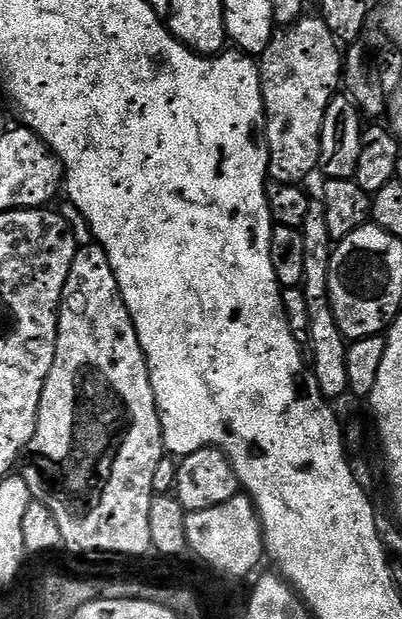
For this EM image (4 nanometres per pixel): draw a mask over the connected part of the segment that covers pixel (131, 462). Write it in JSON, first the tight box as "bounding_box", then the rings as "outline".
{"bounding_box":[20,244,164,558],"outline":[[[97,244],[79,245],[76,256],[72,260],[72,272],[68,272],[66,287],[62,293],[62,303],[58,309],[58,339],[56,340],[56,356],[52,364],[52,372],[48,372],[48,380],[44,384],[44,392],[40,396],[40,412],[36,432],[28,447],[30,463],[21,467],[20,473],[28,484],[33,501],[44,504],[52,516],[56,516],[56,524],[60,528],[62,546],[74,554],[131,554],[138,558],[141,554],[150,554],[152,532],[148,532],[148,508],[152,508],[154,489],[152,476],[156,476],[156,464],[164,457],[162,445],[162,425],[156,408],[156,396],[152,392],[152,380],[148,372],[146,357],[138,339],[132,316],[122,299],[122,293],[116,280],[116,272],[112,264],[108,264],[108,256],[104,248]]]}

